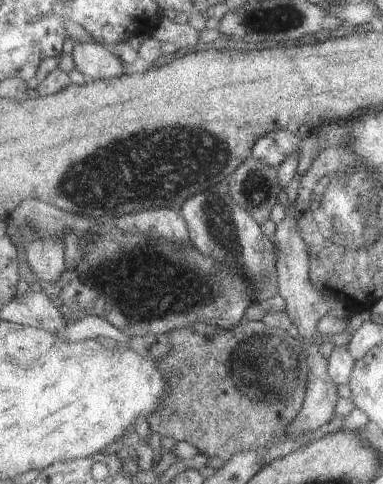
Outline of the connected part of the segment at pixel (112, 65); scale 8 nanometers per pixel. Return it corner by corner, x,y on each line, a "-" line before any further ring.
77,42
71,53
75,68
88,80
113,79
123,75
123,62
103,44

